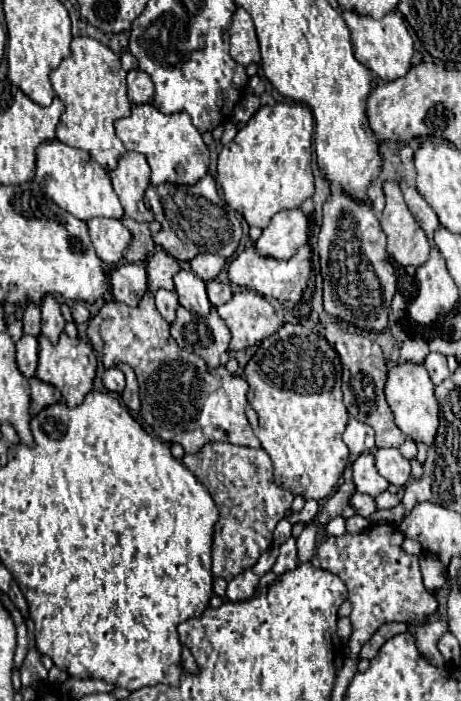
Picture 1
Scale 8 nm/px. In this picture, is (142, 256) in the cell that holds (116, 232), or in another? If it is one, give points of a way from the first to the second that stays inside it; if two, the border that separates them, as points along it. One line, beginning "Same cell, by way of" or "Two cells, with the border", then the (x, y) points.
Two cells, with the border (121, 219), (121, 222), (132, 234), (132, 244), (129, 249), (126, 249), (123, 262)

